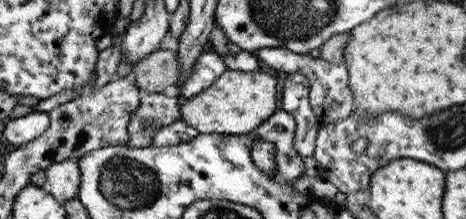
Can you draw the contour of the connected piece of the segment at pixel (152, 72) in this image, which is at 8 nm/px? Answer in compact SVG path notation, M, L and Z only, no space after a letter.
M158 50L147 54L132 67L136 86L151 94L163 93L179 79L177 51Z

